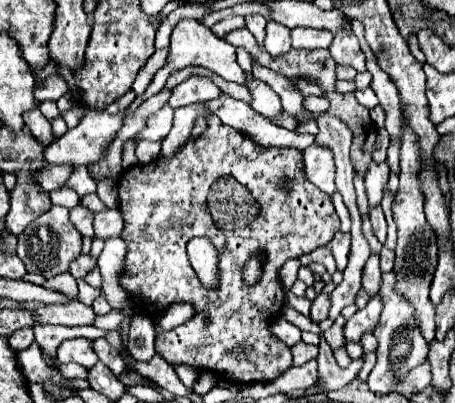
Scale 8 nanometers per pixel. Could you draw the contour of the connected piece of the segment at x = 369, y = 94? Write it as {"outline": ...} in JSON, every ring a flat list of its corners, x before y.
{"outline":[[364,88,364,90,356,90,354,95,358,102,366,108,374,108,378,104,378,98,374,94,372,88]]}

